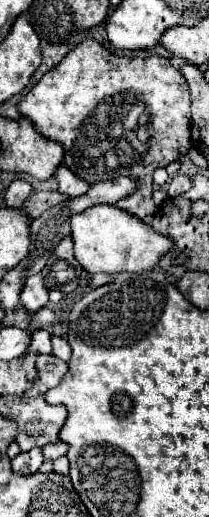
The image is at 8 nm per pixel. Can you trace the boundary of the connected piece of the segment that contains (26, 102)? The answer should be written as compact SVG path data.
M85 39L75 45L63 61L47 71L41 81L17 103L17 111L27 117L35 129L51 141L65 147L63 163L89 185L99 181L109 181L121 175L131 175L139 179L141 189L149 189L149 209L127 209L143 223L151 223L155 213L155 203L151 201L153 171L157 167L167 167L171 161L179 161L191 147L191 99L189 85L181 71L177 71L169 59L159 55L149 57L117 57L109 53L95 39Z

